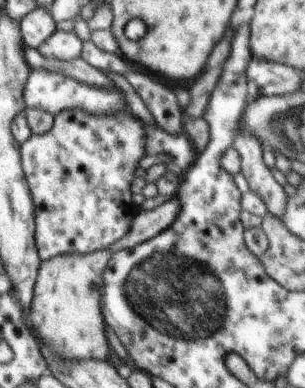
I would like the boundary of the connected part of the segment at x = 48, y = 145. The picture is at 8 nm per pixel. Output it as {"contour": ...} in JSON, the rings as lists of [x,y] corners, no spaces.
{"contour":[[[127,106],[125,110],[119,110],[115,116],[89,116],[83,110],[67,110],[54,115],[54,122],[51,130],[45,134],[32,134],[29,140],[20,145],[21,164],[27,184],[31,190],[31,196],[35,209],[35,244],[37,246],[41,261],[53,258],[61,254],[91,254],[95,250],[108,248],[120,238],[123,238],[133,222],[133,217],[141,212],[140,206],[131,198],[131,184],[136,179],[135,172],[139,168],[139,161],[145,157],[145,134],[143,134],[143,123],[131,112]]]}

